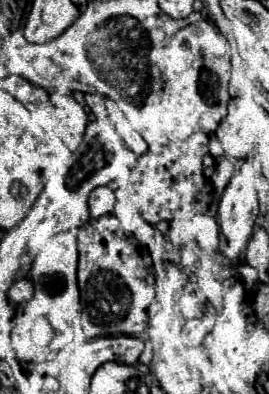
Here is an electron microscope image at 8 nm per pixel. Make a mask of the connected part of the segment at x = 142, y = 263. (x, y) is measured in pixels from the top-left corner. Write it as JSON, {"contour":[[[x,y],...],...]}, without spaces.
{"contour":[[[104,215],[98,219],[88,221],[78,231],[78,245],[80,245],[80,267],[78,267],[78,281],[80,281],[80,325],[84,335],[108,335],[108,333],[142,333],[150,315],[158,311],[156,303],[156,289],[146,279],[148,269],[152,266],[149,255],[143,255],[129,238],[124,238],[124,229],[116,215]]]}

